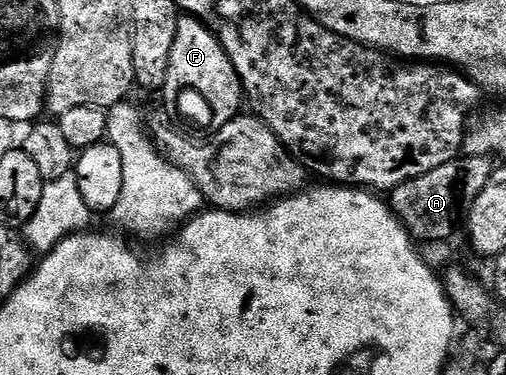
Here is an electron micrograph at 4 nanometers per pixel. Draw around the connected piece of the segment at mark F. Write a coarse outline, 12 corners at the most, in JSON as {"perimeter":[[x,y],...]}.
{"perimeter":[[180,17],[161,91],[169,113],[196,90],[200,135],[225,128],[243,85],[215,34]]}

